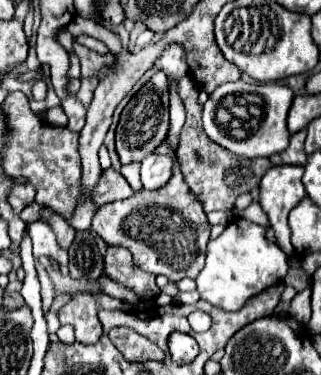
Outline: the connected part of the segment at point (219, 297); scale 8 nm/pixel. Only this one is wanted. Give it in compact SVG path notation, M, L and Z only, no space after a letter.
M244 218L232 220L224 232L208 242L206 250L206 266L198 274L196 284L200 298L224 308L228 312L236 312L244 306L244 302L262 290L280 284L288 272L288 256L270 240L266 240L266 228Z

